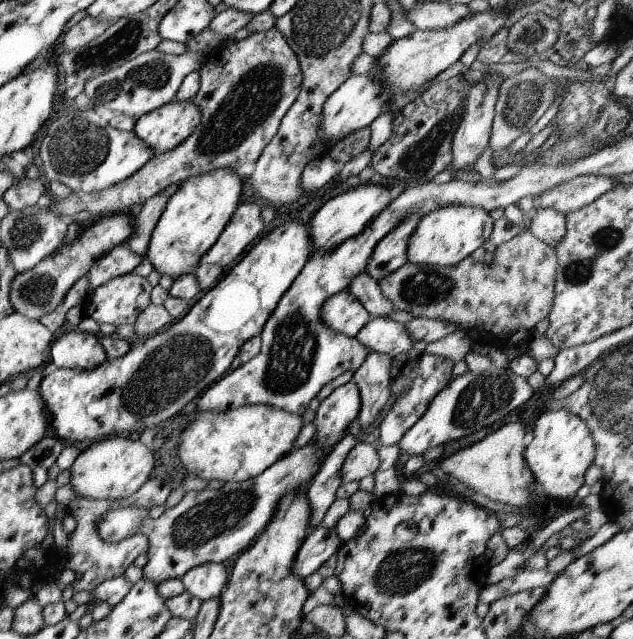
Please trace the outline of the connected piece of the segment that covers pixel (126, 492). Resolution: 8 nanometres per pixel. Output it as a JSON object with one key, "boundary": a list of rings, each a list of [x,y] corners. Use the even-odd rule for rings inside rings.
{"boundary":[[[107,437],[92,442],[68,466],[70,485],[77,497],[121,502],[149,478],[153,468],[153,452],[140,441],[122,437]]]}

